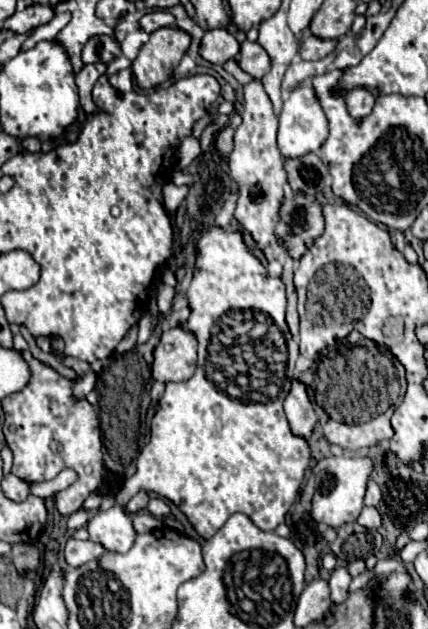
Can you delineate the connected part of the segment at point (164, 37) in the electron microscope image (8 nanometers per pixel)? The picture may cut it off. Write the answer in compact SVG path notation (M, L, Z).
M160 28L160 30L152 32L150 40L140 48L138 58L132 62L132 74L138 82L138 86L142 90L150 90L150 88L160 86L162 82L166 82L172 76L174 68L180 64L188 46L190 46L190 36L178 28Z

